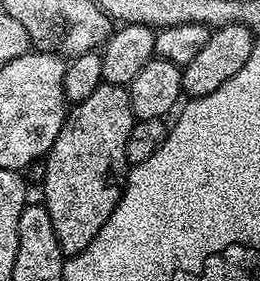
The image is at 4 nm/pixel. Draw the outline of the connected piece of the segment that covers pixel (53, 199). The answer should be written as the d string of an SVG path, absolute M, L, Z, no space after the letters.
M103 82L89 97L83 98L83 102L72 105L72 107L68 109L63 126L51 146L49 155L44 157L43 160L43 165L45 164L45 197L43 197L43 203L46 210L51 214L51 226L55 226L55 238L59 238L59 246L66 257L71 257L75 254L79 254L83 250L87 250L91 238L95 238L95 234L99 234L99 230L103 230L103 222L107 222L107 218L111 218L111 214L115 210L115 206L121 197L121 189L125 186L125 177L131 167L129 159L127 158L127 134L131 134L131 126L134 122L135 117L131 110L129 89L120 84L106 84Z

